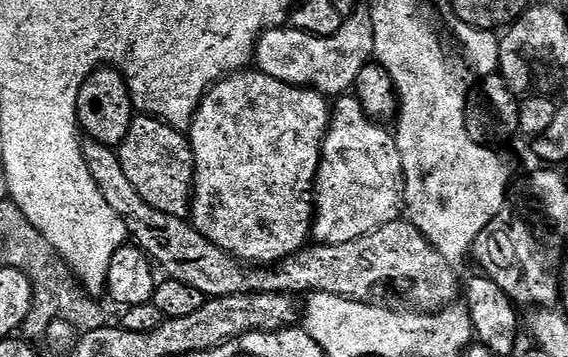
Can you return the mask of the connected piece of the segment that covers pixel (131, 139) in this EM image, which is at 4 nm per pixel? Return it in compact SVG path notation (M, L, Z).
M135 116L123 143L117 147L117 153L121 168L125 168L125 180L137 188L137 196L141 196L145 204L169 216L188 217L195 161L188 135L184 131L175 129L159 118Z

